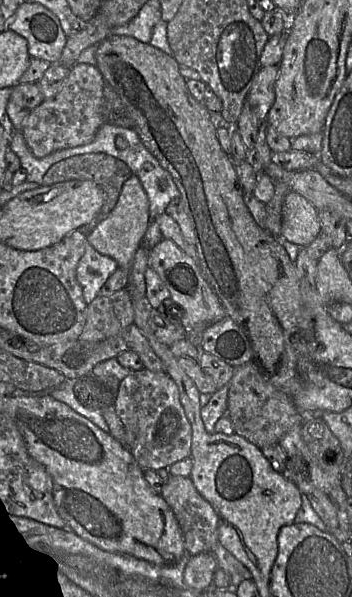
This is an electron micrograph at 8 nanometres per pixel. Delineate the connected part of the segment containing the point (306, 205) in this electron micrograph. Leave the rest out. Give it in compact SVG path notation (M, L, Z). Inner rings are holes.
M291 190L283 203L280 239L307 247L321 232L319 211L304 196Z

